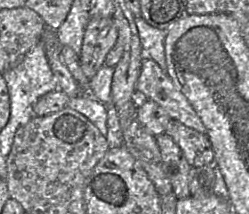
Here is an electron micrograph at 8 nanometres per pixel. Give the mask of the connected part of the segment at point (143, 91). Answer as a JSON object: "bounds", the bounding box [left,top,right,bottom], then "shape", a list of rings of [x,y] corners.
{"bounds":[136,61,205,134],"shape":[[[142,61],[136,92],[140,101],[157,103],[172,120],[205,134],[205,126],[187,98],[155,61]]]}

